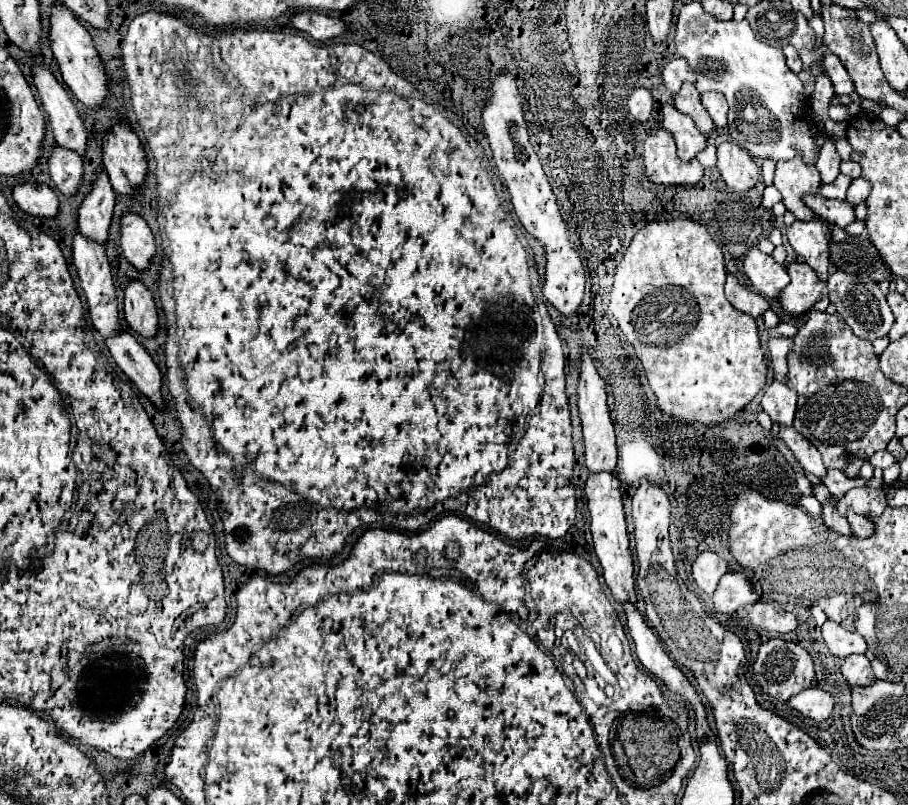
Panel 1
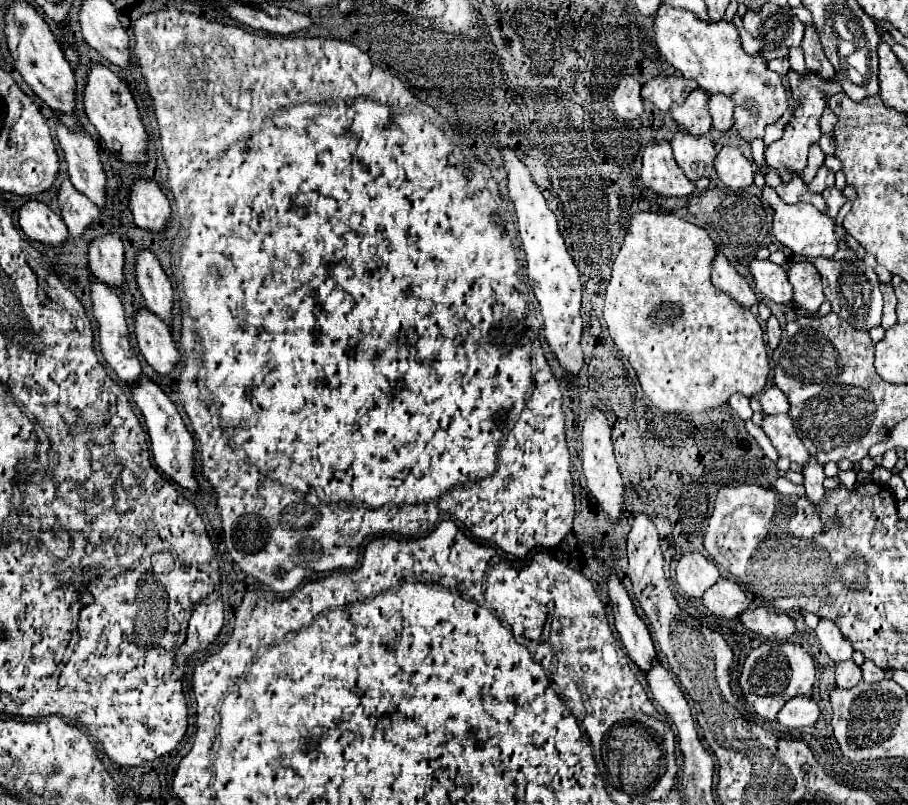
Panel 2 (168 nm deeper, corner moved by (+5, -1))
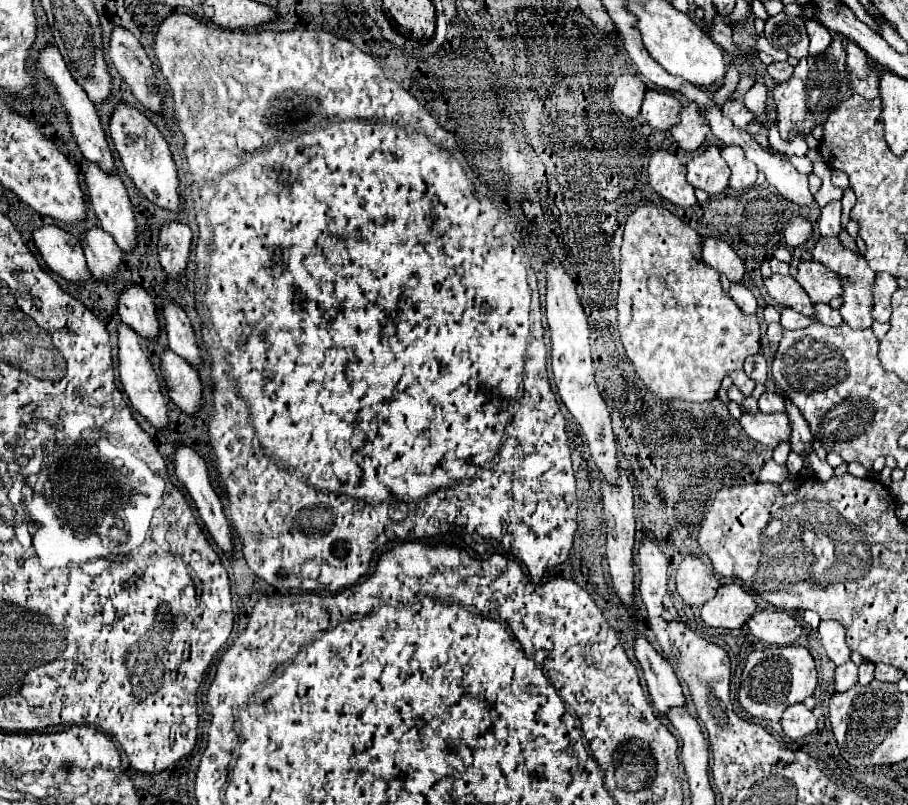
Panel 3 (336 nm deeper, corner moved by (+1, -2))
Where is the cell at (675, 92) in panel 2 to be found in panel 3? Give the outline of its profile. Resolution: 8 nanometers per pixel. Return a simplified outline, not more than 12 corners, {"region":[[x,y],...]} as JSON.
{"region":[[646,90],[640,116],[656,130],[678,122],[674,96]]}

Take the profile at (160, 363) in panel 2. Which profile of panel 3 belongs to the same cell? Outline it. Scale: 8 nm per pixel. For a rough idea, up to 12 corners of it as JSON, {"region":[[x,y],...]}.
{"region":[[166,350],[160,356],[168,396],[188,416],[202,406],[198,372]]}

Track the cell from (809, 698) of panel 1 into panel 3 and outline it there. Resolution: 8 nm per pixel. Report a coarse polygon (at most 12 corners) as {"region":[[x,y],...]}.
{"region":[[804,704],[788,706],[780,724],[792,740],[816,730]]}

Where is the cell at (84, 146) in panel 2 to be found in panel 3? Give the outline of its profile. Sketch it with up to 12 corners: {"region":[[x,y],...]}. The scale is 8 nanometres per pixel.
{"region":[[86,162],[84,180],[100,226],[122,252],[138,244],[122,180]]}

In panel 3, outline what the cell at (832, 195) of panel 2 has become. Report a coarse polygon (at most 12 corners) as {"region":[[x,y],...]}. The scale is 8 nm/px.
{"region":[[840,202],[822,208],[818,230],[838,236],[842,230]]}

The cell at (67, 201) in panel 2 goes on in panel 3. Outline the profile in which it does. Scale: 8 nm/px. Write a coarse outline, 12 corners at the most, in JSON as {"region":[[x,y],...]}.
{"region":[[88,230],[82,248],[96,280],[116,280],[122,252],[108,232]]}

